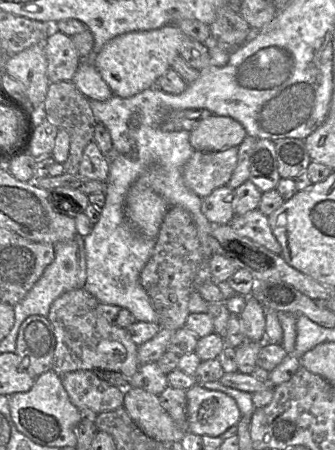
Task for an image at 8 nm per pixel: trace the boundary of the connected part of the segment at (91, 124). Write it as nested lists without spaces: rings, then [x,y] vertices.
[[[72,81],[50,83],[42,106],[41,116],[46,117],[53,125],[59,129],[64,129],[68,133],[70,137],[70,150],[63,167],[65,173],[71,175],[79,174],[83,151],[93,141],[97,124],[89,99],[76,88]]]

